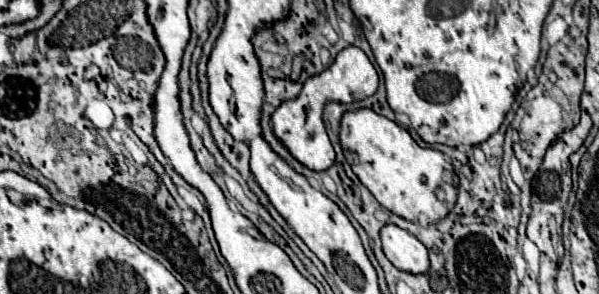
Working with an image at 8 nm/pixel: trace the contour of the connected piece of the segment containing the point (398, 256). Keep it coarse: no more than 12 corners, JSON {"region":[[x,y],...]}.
{"region":[[406,230],[380,232],[386,258],[402,272],[426,274],[428,248]]}

